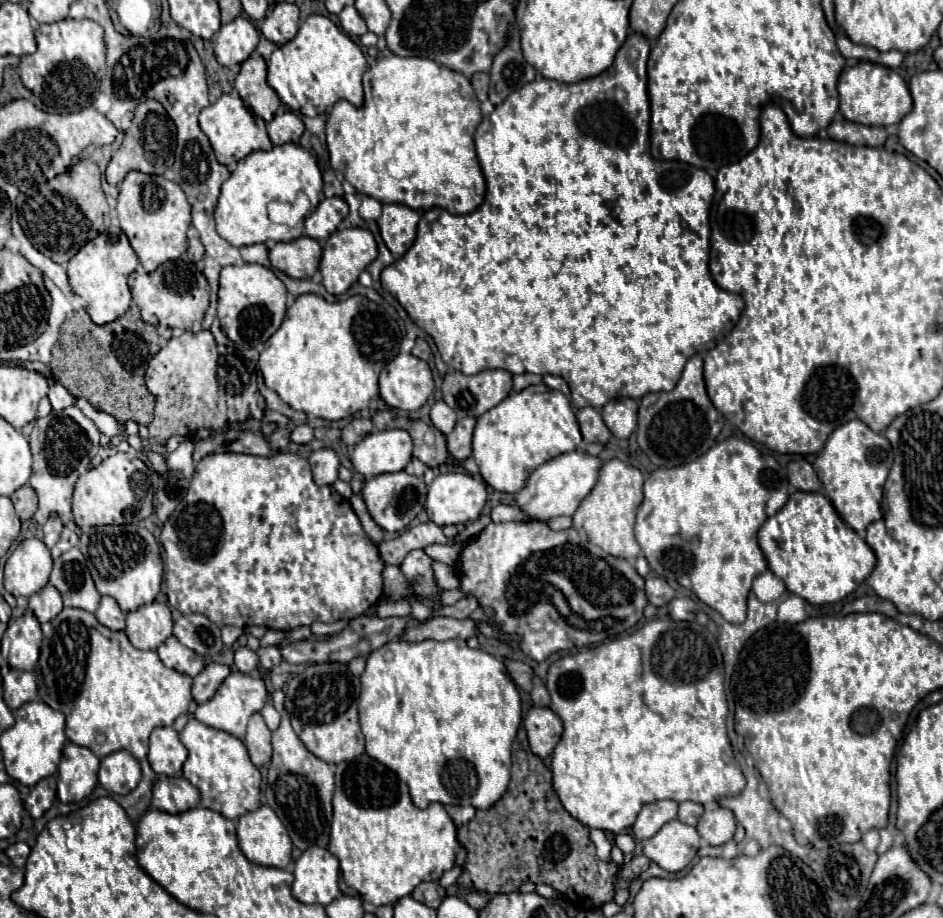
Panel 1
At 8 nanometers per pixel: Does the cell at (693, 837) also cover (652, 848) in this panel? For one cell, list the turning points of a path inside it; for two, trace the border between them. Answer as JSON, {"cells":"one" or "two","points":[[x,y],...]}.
{"cells":"one","points":[[692,837],[667,853]]}

